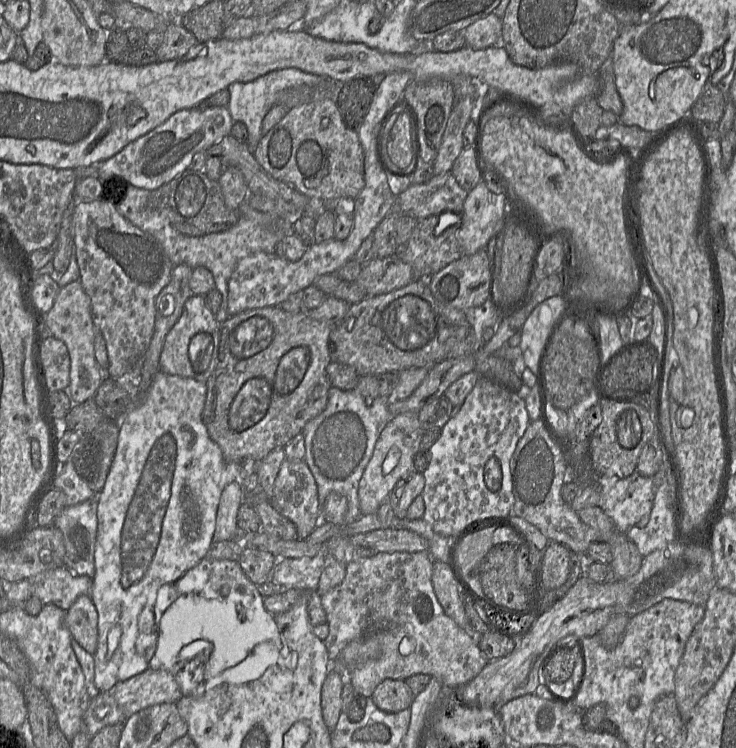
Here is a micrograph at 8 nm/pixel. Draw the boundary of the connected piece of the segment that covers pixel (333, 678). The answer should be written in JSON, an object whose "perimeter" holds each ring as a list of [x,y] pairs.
{"perimeter":[[[330,671],[321,690],[321,708],[324,723],[332,732],[342,711],[343,680],[337,672]]]}

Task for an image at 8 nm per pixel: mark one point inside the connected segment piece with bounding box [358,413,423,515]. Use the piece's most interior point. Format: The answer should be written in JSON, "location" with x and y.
{"location":[393,456]}

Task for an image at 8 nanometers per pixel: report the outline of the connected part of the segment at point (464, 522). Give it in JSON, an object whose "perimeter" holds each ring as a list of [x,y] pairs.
{"perimeter":[[[479,378],[457,414],[441,429],[440,438],[428,452],[428,467],[423,473],[425,486],[421,496],[425,512],[422,519],[436,533],[448,537],[448,545],[473,524],[510,521],[514,497],[509,481],[509,462],[529,423],[525,401],[521,396],[489,379]]]}

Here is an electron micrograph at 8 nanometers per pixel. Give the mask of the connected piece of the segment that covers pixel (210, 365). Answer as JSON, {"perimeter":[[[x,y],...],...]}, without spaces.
{"perimeter":[[[192,295],[185,302],[181,316],[165,338],[159,370],[206,383],[217,364],[219,341],[220,324],[209,310],[205,298]]]}

